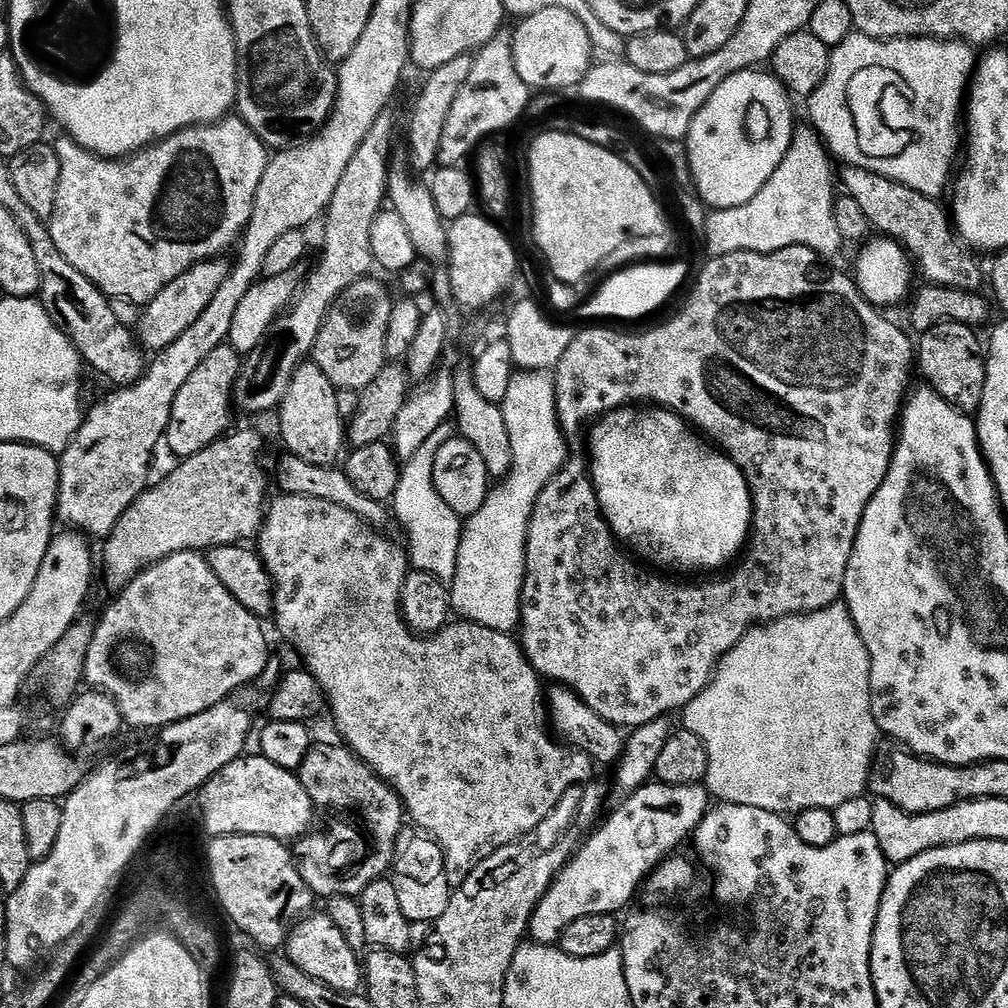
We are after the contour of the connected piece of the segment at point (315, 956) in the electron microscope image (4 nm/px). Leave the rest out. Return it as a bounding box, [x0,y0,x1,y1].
[286,914,365,993]

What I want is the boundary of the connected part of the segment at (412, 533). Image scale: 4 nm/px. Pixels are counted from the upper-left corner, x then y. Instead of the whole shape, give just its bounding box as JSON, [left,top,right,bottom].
[392,460,463,584]

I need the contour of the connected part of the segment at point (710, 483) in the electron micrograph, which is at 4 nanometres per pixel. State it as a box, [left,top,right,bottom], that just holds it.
[590,406,752,574]

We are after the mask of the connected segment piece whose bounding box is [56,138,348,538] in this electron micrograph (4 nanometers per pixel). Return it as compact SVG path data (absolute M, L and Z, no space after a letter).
M308 138L295 146L289 146L277 151L269 159L266 174L262 176L262 182L258 188L256 201L252 217L244 230L244 235L239 241L240 257L236 264L231 265L226 282L222 282L222 287L218 289L218 294L214 294L214 302L202 310L202 318L182 334L170 346L159 349L155 353L156 361L147 365L146 371L140 377L137 384L117 387L116 392L112 392L101 404L96 404L93 408L87 409L86 415L76 432L76 437L68 444L68 449L59 457L60 462L60 492L56 495L56 511L59 519L64 519L69 529L89 537L100 536L108 538L120 525L120 521L127 517L133 504L139 500L144 492L148 491L152 476L152 451L156 447L161 447L168 431L168 423L172 417L172 407L190 374L218 350L220 344L228 340L228 335L234 322L234 314L238 314L238 306L242 306L242 298L246 298L248 291L253 288L257 280L264 276L266 266L266 256L270 254L278 243L278 238L290 234L290 230L299 228L307 229L307 224L312 224L321 219L327 213L330 202L334 198L334 190L338 190L338 182L342 182L342 174L348 165L347 159L324 160L324 144L320 140Z

